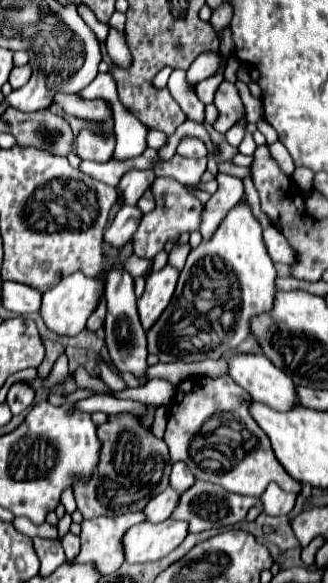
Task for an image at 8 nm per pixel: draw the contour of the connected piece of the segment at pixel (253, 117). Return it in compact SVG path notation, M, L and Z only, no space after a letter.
M236 81L235 86L238 87L240 97L244 101L244 107L246 107L246 113L248 113L248 123L258 123L262 119L262 101L250 95L250 89L248 89L246 83Z

